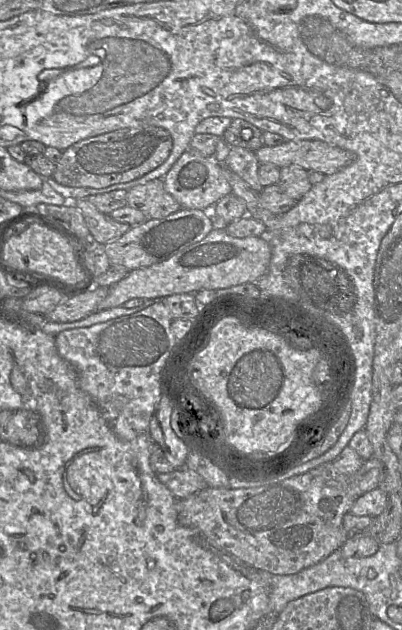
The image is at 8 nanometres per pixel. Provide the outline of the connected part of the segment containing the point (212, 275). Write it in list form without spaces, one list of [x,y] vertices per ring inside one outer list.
[[[214,228],[204,239],[185,247],[168,260],[130,271],[124,279],[109,287],[109,293],[98,306],[98,311],[122,306],[133,298],[162,300],[170,295],[183,293],[192,293],[195,296],[201,290],[225,289],[248,282],[255,283],[267,272],[270,259],[271,247],[266,237],[236,238],[227,234],[225,228]]]

